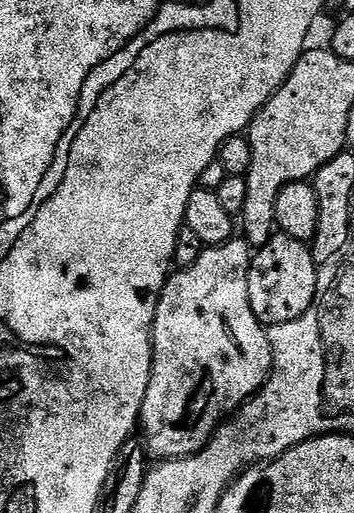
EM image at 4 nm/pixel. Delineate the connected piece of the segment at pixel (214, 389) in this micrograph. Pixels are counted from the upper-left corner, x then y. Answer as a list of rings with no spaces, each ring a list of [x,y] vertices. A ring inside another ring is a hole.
[[[234,237],[221,247],[205,247],[195,265],[174,270],[165,282],[153,322],[153,368],[139,420],[145,450],[154,460],[184,459],[203,450],[222,420],[252,399],[269,378],[273,346],[269,344],[268,330],[251,309],[250,262],[249,244],[244,238]]]

